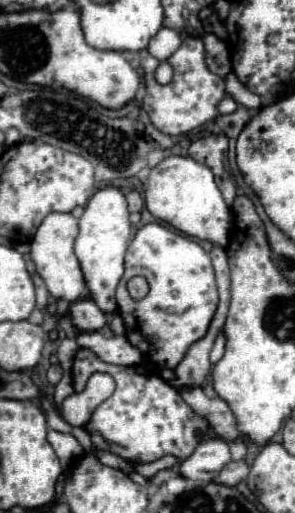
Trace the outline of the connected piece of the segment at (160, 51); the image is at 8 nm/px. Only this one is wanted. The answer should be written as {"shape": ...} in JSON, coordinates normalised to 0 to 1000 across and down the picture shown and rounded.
{"shape":[[[542,55],[529,62],[529,70],[508,78],[502,101],[536,117],[563,117],[583,101],[597,101],[610,82],[617,82],[617,66],[610,62],[583,58],[583,55]]]}

